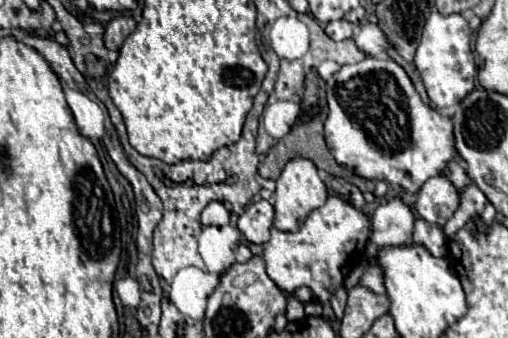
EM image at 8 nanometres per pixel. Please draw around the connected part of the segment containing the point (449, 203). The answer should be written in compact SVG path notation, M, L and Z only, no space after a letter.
M447 176L429 178L417 194L415 210L433 224L445 224L459 206L459 194Z

